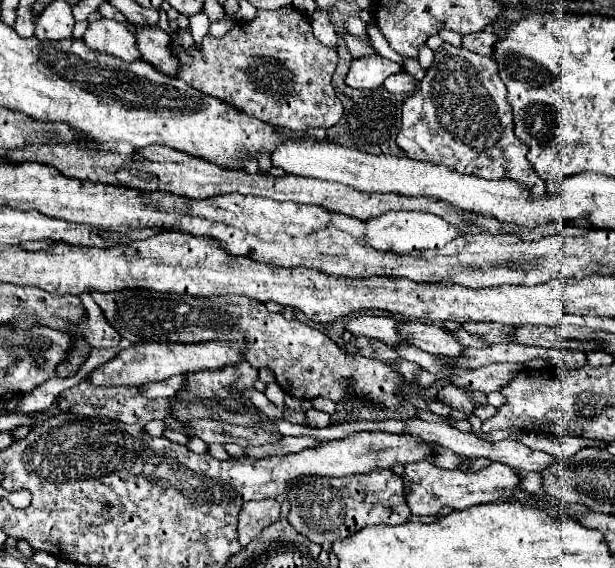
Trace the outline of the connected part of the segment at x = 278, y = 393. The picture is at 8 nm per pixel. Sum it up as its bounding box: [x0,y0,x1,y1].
[265,383,287,411]

